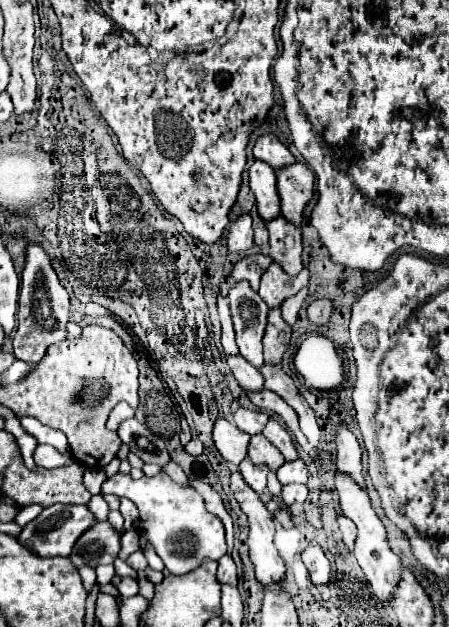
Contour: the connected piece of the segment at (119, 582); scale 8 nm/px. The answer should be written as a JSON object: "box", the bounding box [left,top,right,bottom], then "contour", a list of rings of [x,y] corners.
{"box":[111,575,139,597],"contour":[[[115,575],[113,579],[111,579],[111,583],[119,589],[119,595],[123,595],[123,597],[133,597],[133,595],[137,595],[137,591],[139,591],[139,585],[137,585],[137,581],[135,579],[131,579],[131,577],[119,577],[119,575]]]}

